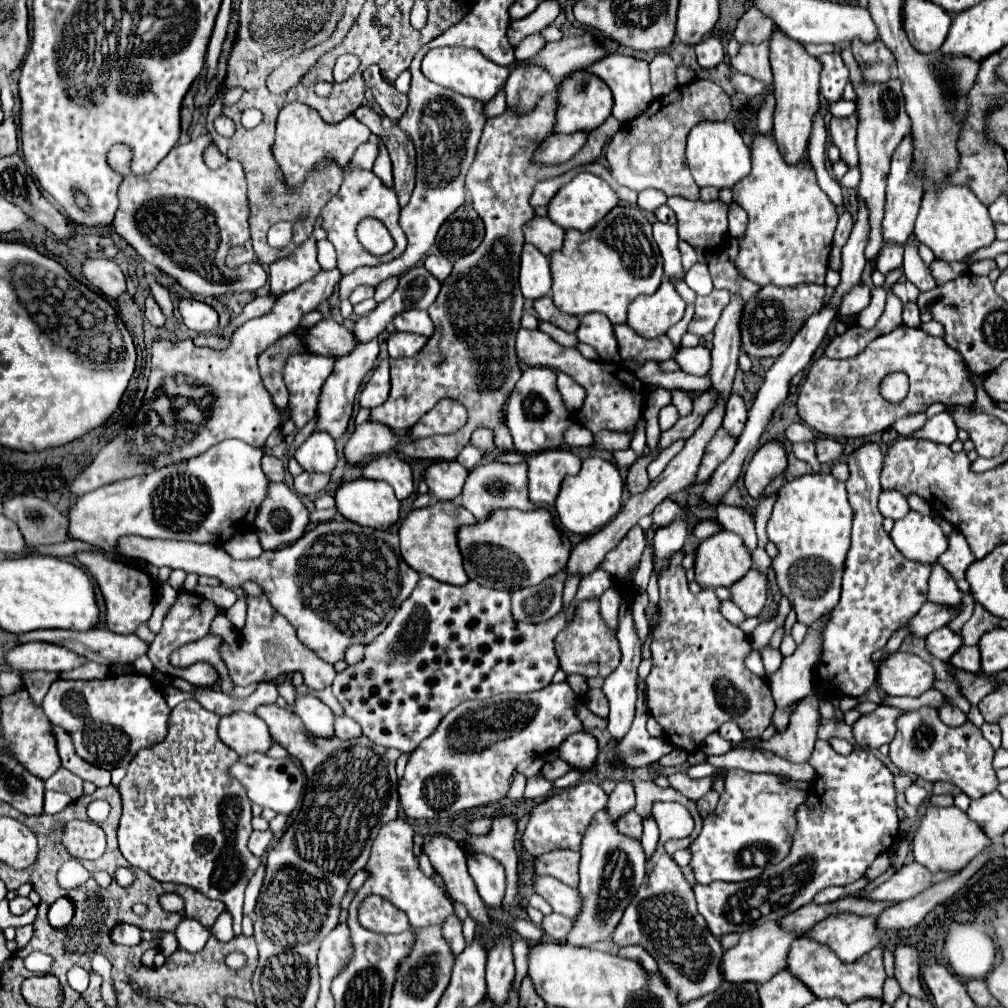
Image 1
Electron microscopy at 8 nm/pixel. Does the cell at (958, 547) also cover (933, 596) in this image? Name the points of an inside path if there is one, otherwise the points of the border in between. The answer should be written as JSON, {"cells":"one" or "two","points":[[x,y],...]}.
{"cells":"two","points":[[937,563],[950,573],[950,576],[955,580],[963,595]]}

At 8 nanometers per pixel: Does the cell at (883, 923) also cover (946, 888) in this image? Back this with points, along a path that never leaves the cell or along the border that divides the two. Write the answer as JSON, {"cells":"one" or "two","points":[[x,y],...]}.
{"cells":"one","points":[[914,910]]}

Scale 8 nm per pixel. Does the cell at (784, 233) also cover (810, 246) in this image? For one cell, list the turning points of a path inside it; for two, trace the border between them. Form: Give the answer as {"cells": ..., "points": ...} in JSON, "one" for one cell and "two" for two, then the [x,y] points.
{"cells":"one","points":[[806,250]]}

